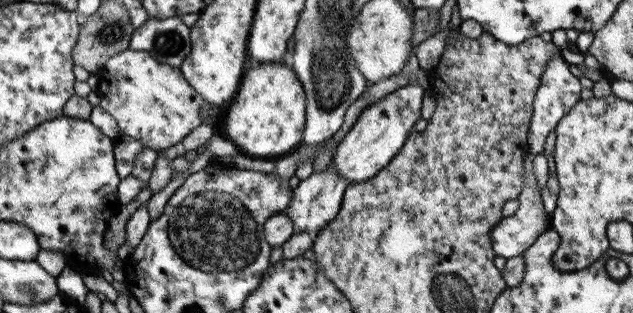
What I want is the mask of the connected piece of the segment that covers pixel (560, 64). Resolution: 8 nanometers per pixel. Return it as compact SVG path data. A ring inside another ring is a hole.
M556 55L548 62L547 68L542 74L541 83L533 101L532 121L530 122L530 131L526 141L528 153L532 156L543 154L547 135L555 130L562 117L565 117L566 113L570 112L570 109L581 100L582 85L579 77L570 72L568 65L569 63L563 57Z

